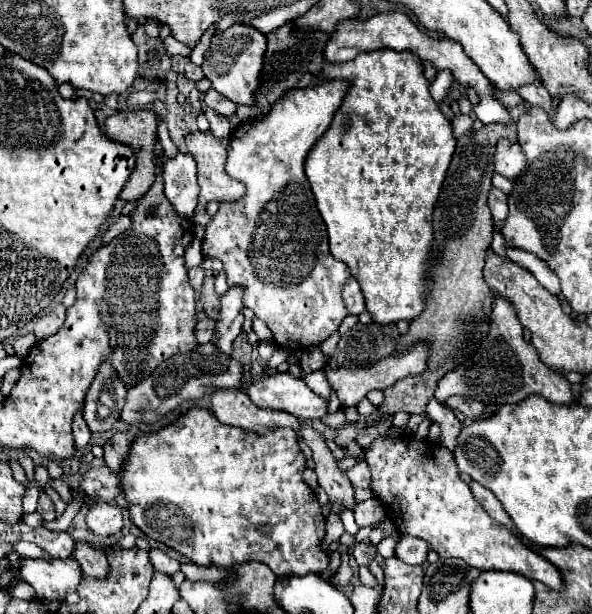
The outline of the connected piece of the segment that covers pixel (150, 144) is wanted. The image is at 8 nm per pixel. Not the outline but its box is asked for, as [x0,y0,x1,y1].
[104,110,160,202]

